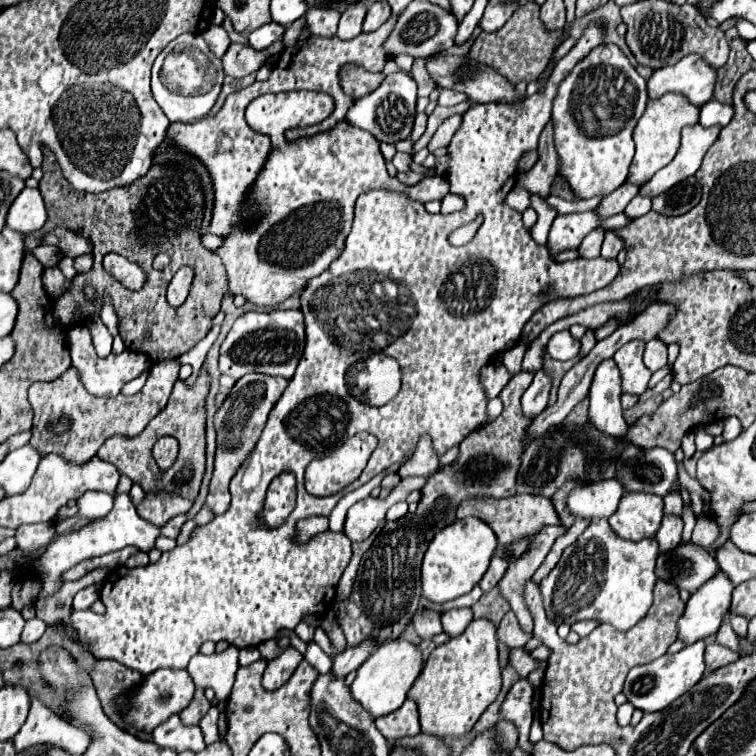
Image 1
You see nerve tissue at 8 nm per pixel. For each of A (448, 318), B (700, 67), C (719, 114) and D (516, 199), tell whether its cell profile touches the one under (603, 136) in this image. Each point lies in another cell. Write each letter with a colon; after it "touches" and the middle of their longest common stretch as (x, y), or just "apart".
A: touches (566, 74)
B: touches (646, 89)
C: apart
D: apart

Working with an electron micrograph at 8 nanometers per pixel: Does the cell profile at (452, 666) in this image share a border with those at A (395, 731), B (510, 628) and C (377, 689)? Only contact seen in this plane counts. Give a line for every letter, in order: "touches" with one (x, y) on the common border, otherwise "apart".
A: touches (417, 712)
B: touches (495, 634)
C: touches (414, 680)

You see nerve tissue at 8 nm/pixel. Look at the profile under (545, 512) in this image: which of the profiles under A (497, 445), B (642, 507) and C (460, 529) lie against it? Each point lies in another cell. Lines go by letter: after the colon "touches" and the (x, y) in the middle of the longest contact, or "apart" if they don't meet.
A: touches (480, 497)
B: apart
C: touches (484, 523)

